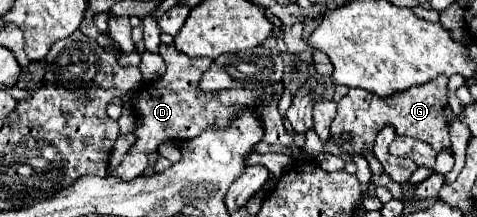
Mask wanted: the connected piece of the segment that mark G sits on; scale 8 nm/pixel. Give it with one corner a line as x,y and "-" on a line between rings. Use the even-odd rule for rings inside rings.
440,75
434,81
428,81
424,85
416,85
412,89
394,93
390,97
380,97
376,93
368,93
366,89
350,89
348,95
338,103
338,113
332,121
330,133
336,137
336,141
348,151
348,153
362,153
362,149
370,149
374,145
376,133
384,127
384,125
394,125
398,135
408,135
408,137
416,137
420,141
432,143
432,147
436,151
442,151
446,147
450,147
450,139
448,139
448,125
442,117
442,107
448,101
446,93
448,93
448,77
-
342,133
352,133
354,137
354,145
350,149
348,143
340,141

